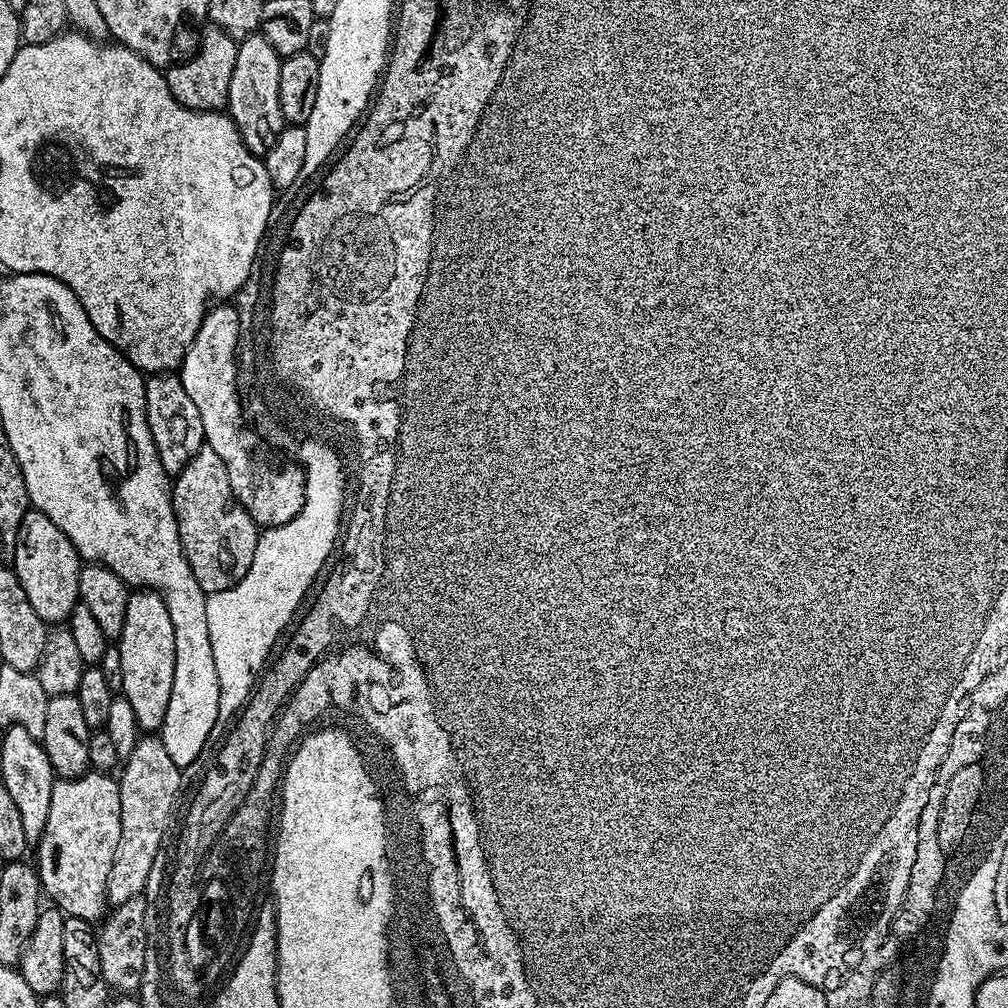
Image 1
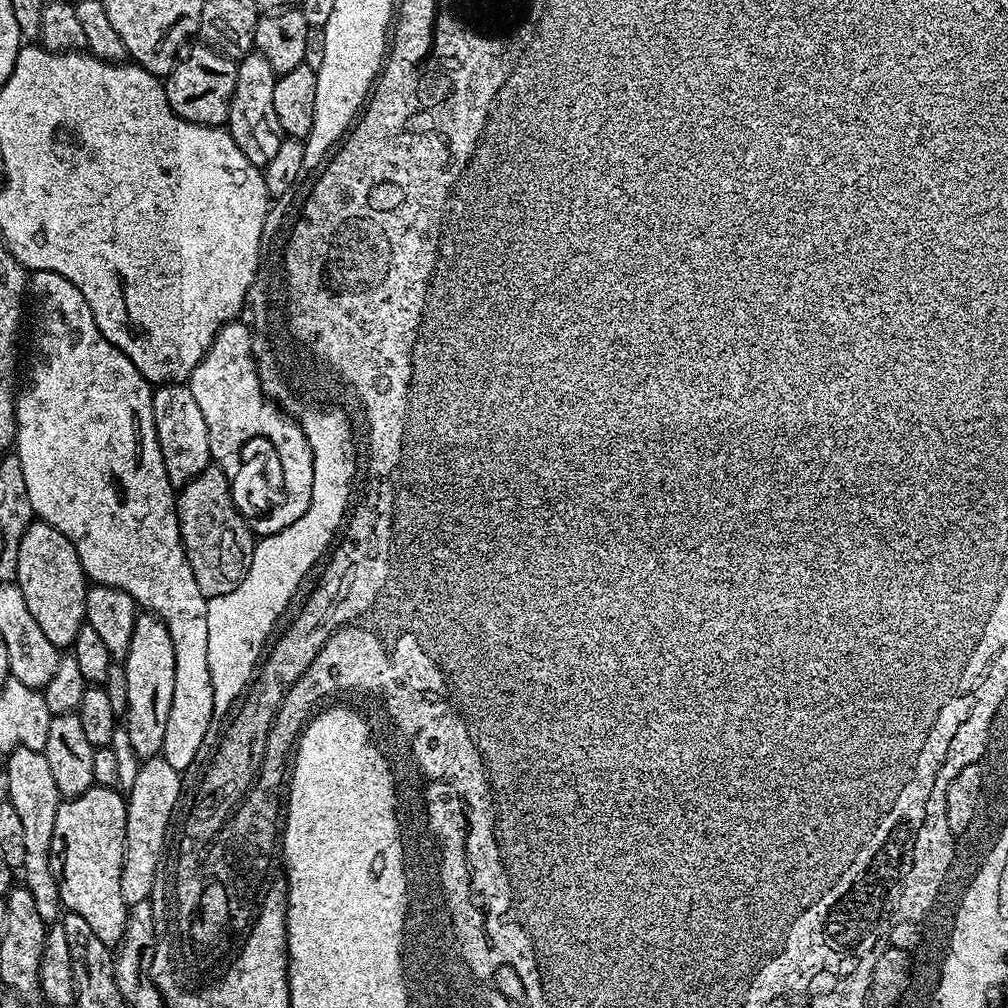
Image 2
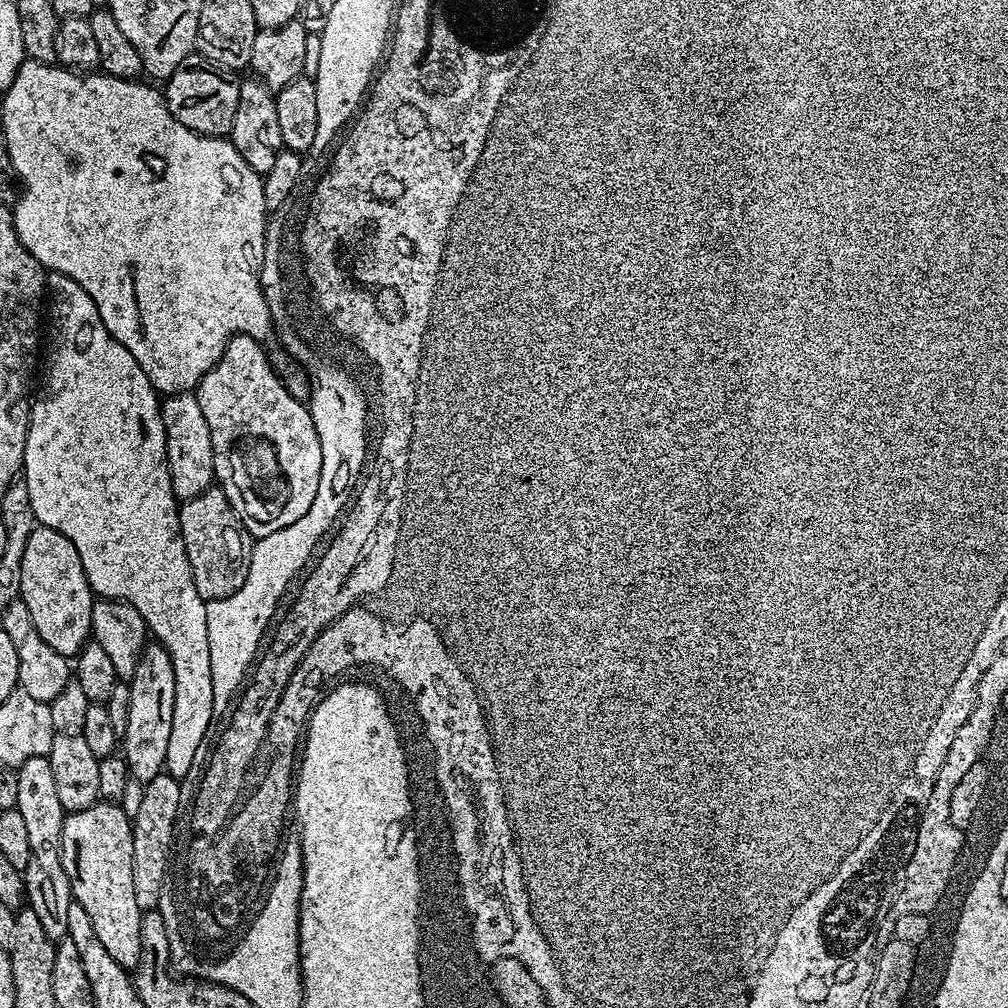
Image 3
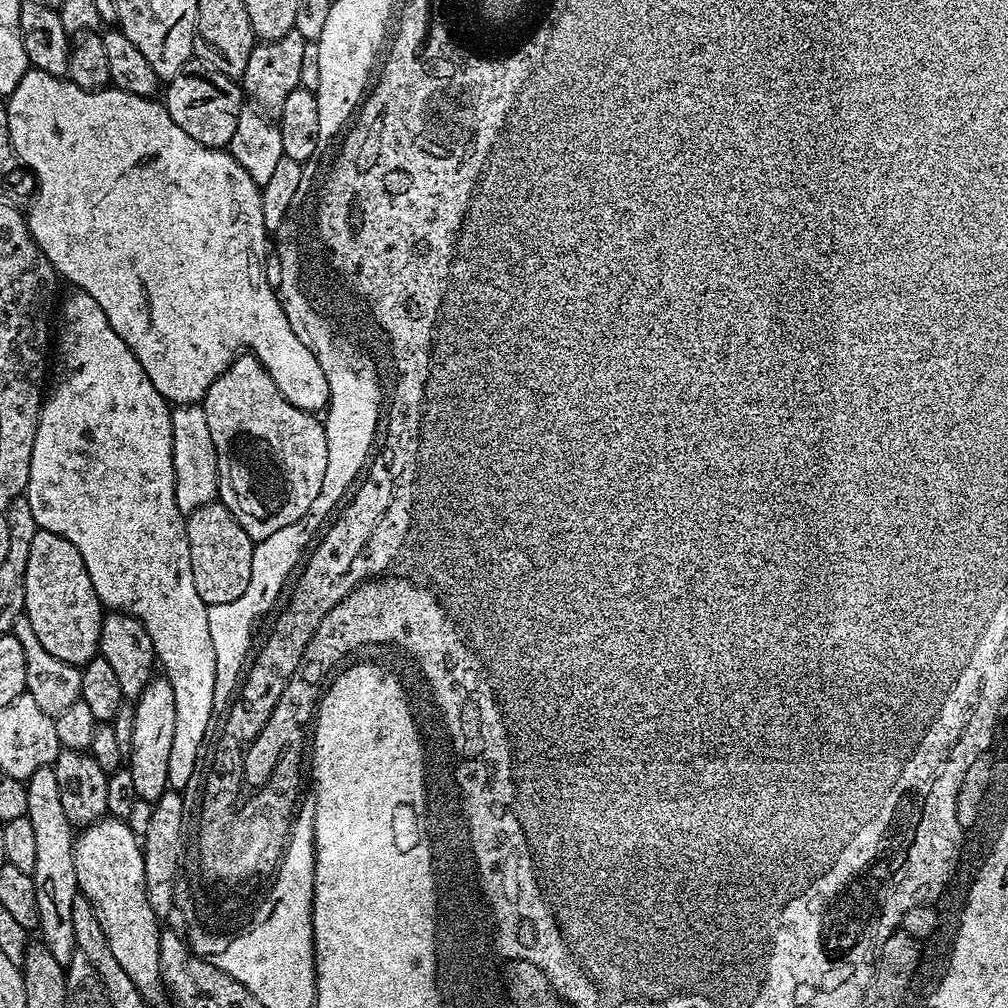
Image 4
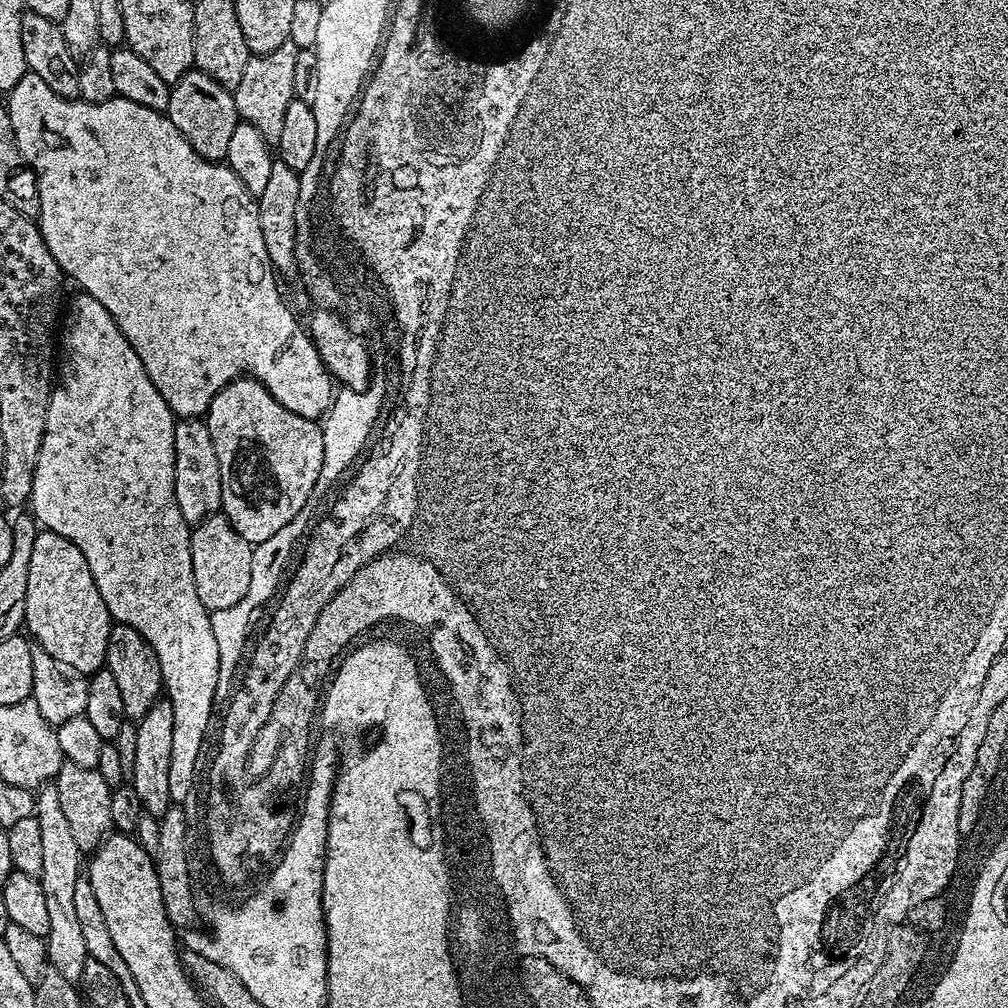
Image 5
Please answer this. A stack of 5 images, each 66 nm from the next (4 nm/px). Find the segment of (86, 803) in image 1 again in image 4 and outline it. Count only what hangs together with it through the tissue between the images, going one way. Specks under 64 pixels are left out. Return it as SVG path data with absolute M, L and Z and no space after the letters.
M101 818L89 824L84 832L74 840L74 874L76 887L90 902L94 914L98 914L98 922L102 926L102 934L106 934L106 942L110 942L110 950L114 959L126 970L130 982L138 986L144 999L155 1002L162 993L162 977L160 974L160 930L161 921L156 921L157 909L150 906L150 898L146 894L146 870L144 869L144 850L141 841L132 833L131 823L123 819Z

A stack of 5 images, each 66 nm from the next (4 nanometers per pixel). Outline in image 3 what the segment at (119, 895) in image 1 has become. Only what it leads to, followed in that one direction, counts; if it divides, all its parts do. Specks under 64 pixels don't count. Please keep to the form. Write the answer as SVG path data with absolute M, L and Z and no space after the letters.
M161 774L145 783L140 796L136 816L131 817L132 837L134 838L134 898L141 910L152 910L160 903L160 889L166 870L165 849L168 846L168 832L176 800L182 792L181 781L169 774Z

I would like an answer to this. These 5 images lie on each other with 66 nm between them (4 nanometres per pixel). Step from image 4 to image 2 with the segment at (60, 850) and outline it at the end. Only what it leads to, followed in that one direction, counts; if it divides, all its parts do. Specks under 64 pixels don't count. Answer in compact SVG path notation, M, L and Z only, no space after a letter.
M16 748L13 752L7 753L6 760L8 760L6 767L10 782L7 799L14 806L14 810L18 810L26 846L22 884L34 894L38 914L42 914L46 922L56 922L61 919L62 905L60 903L60 881L54 871L52 839L54 838L54 820L58 818L58 806L62 797L58 786L54 786L54 774L50 771L50 762L46 762L43 752Z

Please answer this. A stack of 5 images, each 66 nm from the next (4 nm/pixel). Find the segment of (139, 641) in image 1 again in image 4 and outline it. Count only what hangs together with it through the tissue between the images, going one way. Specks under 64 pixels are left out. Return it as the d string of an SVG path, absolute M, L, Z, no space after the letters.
M164 676L153 677L153 680L147 684L146 688L134 702L134 716L130 726L130 748L128 744L128 755L126 758L126 767L132 775L134 790L139 801L146 801L146 804L153 804L161 794L166 792L169 787L169 764L170 752L172 752L172 741L174 740L174 728L176 728L176 706L174 694L175 685Z

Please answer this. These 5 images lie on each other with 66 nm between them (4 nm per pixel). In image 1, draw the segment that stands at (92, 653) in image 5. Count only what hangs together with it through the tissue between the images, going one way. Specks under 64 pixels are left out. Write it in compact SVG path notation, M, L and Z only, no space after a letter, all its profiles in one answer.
M30 510L26 518L22 518L22 526L18 526L16 546L10 552L10 564L26 597L34 606L35 614L48 626L63 625L76 604L80 603L78 574L82 561L70 538L66 538L66 534L62 534L62 530L46 518L46 514Z

